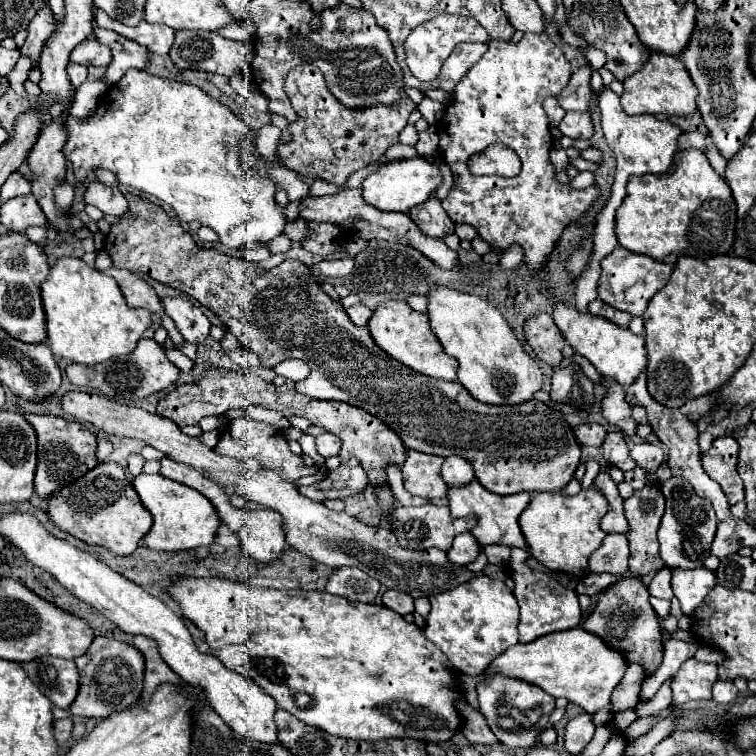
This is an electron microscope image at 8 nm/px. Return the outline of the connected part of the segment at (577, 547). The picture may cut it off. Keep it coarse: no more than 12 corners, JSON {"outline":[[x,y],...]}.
{"outline":[[594,485],[532,493],[520,515],[530,555],[580,575],[606,535]]}

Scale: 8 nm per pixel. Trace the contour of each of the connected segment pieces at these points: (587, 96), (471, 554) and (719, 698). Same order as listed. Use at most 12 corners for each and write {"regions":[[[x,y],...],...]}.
{"regions":[[[580,65],[556,97],[564,111],[588,111],[592,65]],[[462,533],[448,549],[450,563],[472,563],[480,553],[478,541]],[[718,679],[712,689],[716,703],[730,703],[738,697],[734,681]]]}

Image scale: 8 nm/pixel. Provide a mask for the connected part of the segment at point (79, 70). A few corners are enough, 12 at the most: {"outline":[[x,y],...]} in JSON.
{"outline":[[68,63],[66,67],[74,87],[86,81],[86,67]]}

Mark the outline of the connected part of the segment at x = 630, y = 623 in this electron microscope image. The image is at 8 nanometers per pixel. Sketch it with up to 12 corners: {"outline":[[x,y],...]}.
{"outline":[[638,577],[600,591],[582,627],[658,669],[660,617]]}

